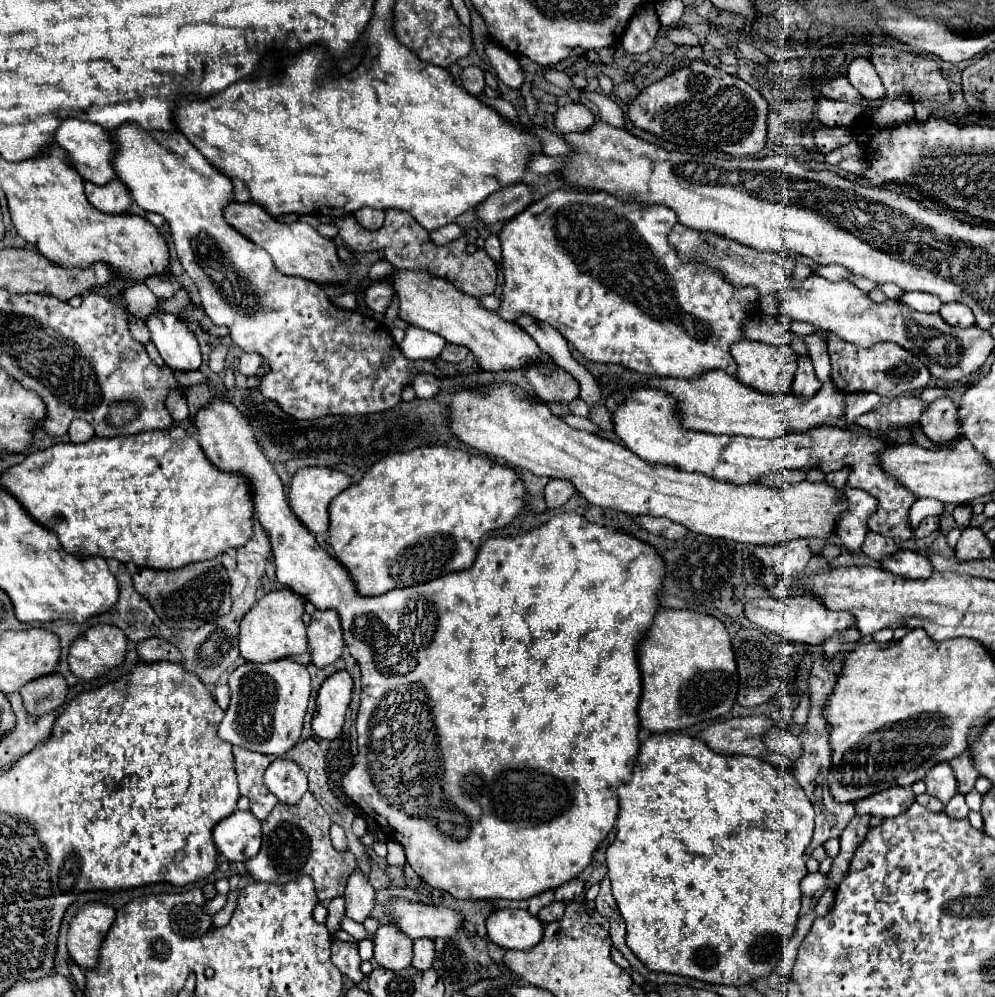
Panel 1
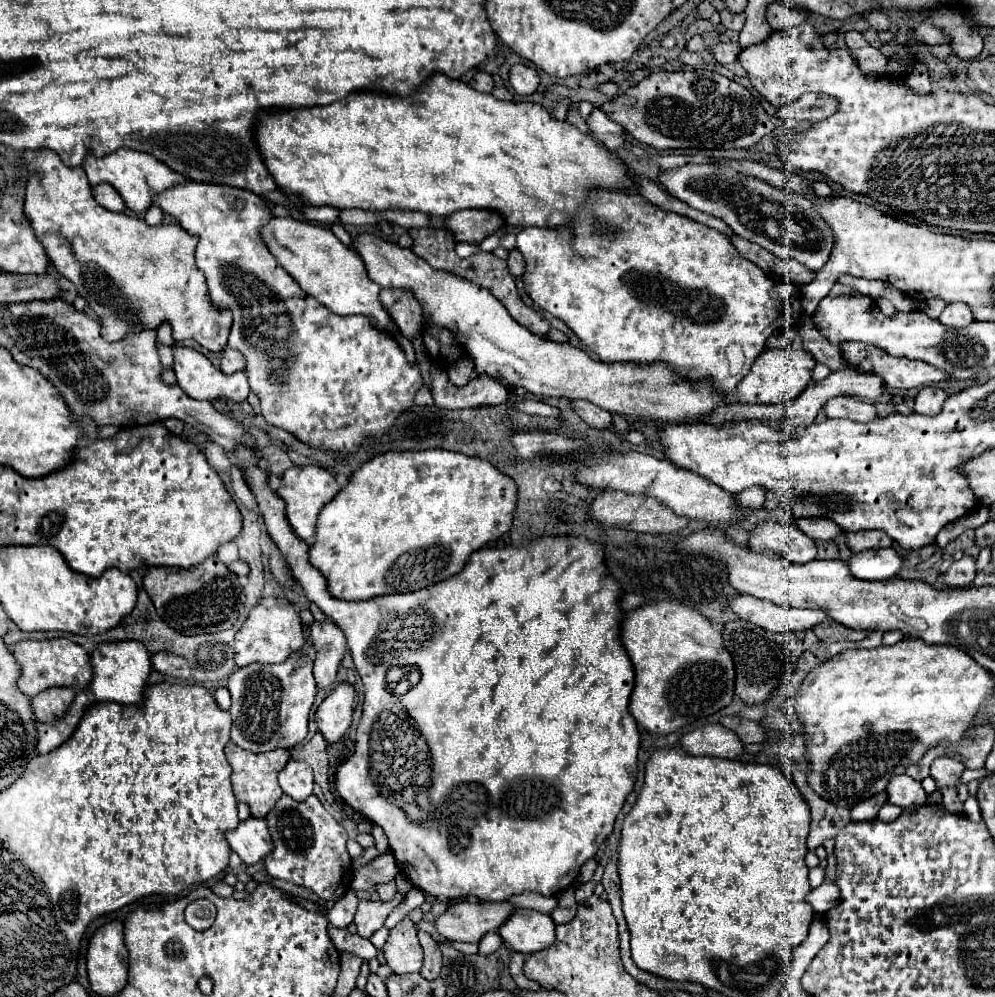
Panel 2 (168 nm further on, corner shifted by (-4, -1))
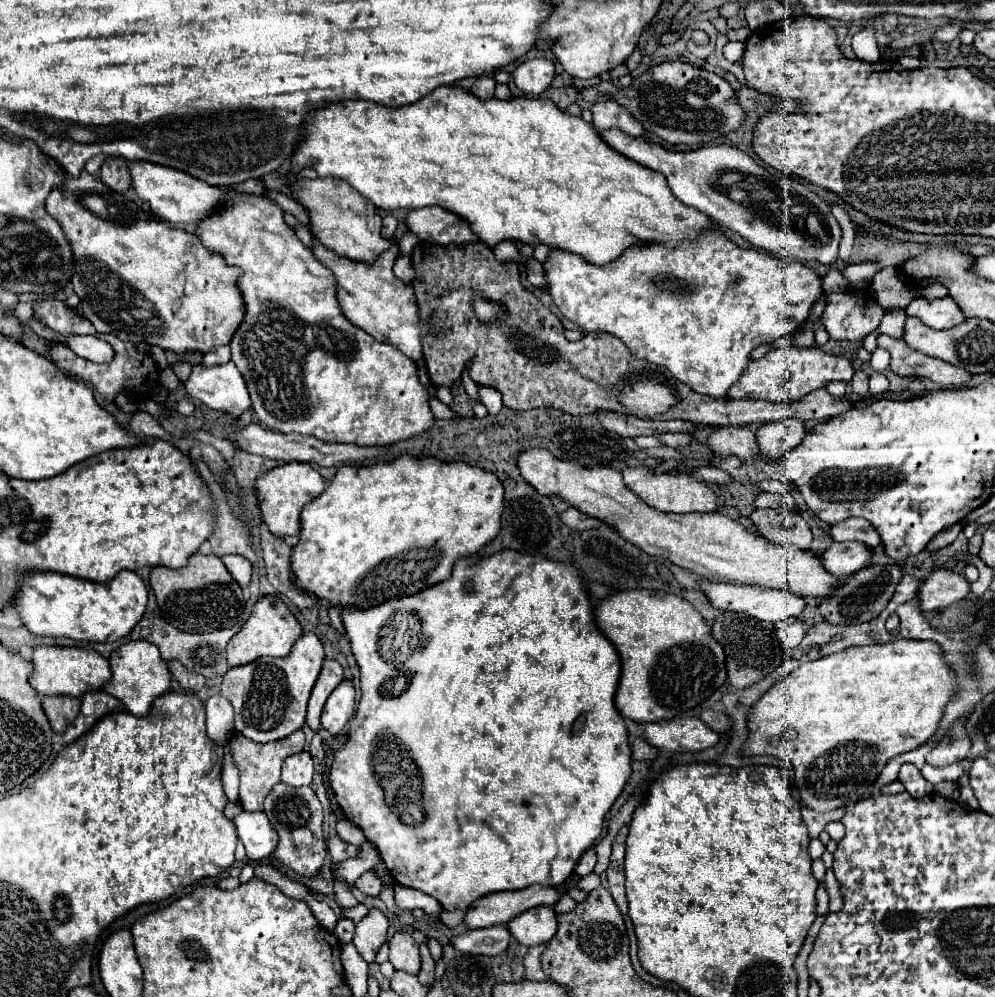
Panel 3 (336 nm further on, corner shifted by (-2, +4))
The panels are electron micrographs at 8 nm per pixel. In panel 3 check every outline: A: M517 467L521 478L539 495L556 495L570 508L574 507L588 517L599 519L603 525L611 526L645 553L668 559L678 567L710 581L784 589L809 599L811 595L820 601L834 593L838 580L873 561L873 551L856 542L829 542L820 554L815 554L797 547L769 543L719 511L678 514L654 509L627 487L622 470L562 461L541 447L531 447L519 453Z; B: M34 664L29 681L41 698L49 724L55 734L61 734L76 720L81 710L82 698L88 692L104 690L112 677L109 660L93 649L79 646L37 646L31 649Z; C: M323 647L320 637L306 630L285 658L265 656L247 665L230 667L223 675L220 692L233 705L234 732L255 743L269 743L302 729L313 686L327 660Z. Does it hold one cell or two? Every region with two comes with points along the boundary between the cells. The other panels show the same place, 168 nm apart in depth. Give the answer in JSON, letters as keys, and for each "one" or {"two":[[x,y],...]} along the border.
{"A":{"two":[[818,554],[817,559],[821,566],[838,579]]},"B":{"two":[[39,697],[41,695],[62,695],[81,698]]},"C":"one"}

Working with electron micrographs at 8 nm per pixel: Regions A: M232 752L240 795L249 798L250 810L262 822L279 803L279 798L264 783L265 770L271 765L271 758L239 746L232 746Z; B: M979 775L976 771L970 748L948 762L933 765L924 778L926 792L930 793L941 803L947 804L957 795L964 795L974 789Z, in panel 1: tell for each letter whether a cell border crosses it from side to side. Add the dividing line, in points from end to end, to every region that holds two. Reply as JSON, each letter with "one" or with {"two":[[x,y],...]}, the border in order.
{"A":"one","B":{"two":[[948,762],[954,773],[958,790]]}}

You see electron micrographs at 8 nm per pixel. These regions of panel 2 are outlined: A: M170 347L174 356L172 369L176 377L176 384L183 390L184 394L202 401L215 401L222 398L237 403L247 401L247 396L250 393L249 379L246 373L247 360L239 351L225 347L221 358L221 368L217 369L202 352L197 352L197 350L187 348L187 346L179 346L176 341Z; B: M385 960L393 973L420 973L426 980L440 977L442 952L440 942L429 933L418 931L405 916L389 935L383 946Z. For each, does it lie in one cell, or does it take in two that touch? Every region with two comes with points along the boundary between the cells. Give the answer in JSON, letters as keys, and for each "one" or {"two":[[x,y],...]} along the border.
{"A":{"two":[[219,369],[225,374],[232,374],[241,370],[245,371]]},"B":{"two":[[418,931],[417,939],[423,953],[420,972]]}}

